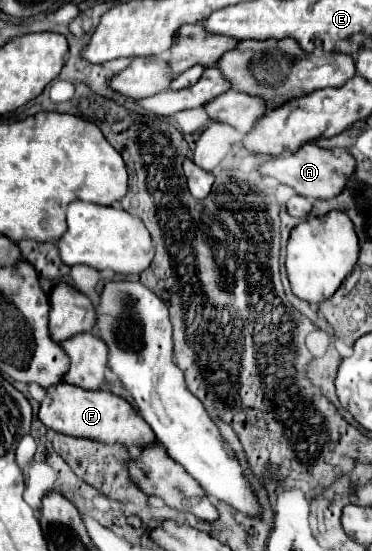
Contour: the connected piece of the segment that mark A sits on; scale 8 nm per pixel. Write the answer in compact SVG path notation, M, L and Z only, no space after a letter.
M305 144L297 152L281 154L261 166L263 176L277 178L279 182L293 186L297 194L309 198L309 200L321 200L321 198L335 198L343 192L343 186L347 184L347 178L355 172L355 158L347 150L335 156L327 148L319 148L317 144Z

